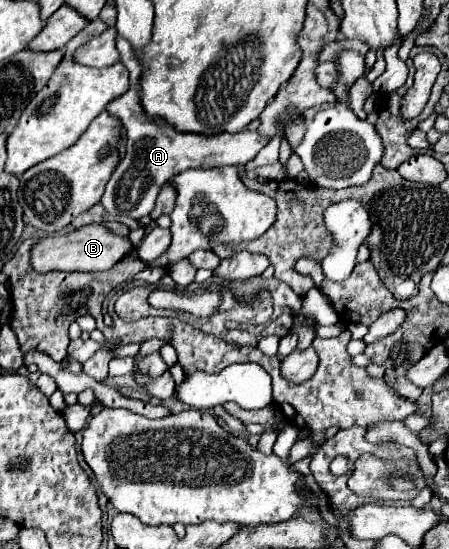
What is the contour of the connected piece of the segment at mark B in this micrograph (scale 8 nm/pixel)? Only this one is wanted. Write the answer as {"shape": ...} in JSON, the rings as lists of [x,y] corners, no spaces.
{"shape":[[[84,225],[66,235],[38,237],[30,251],[30,263],[32,263],[32,269],[38,273],[48,273],[54,269],[58,271],[106,271],[116,261],[120,261],[130,249],[132,249],[132,243],[128,239],[110,233],[106,227]]]}

